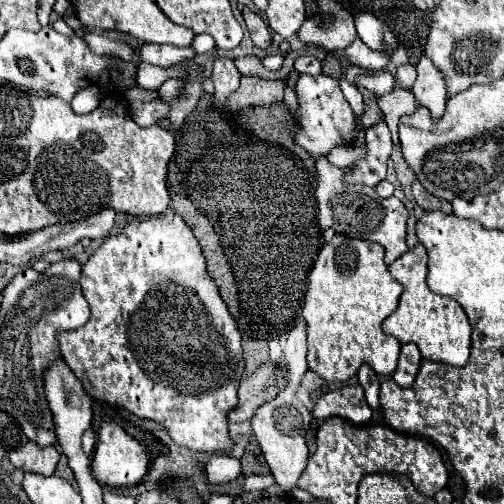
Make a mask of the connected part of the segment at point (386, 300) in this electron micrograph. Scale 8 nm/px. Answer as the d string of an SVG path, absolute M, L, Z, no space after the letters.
M336 234L328 244L322 246L308 274L308 288L304 294L302 318L308 324L308 366L310 370L328 382L334 382L334 380L346 382L366 362L374 368L376 374L390 376L396 370L400 342L384 334L380 326L384 318L388 318L396 310L400 296L402 296L402 286L388 272L388 266L384 264L384 248L380 248L380 244Z

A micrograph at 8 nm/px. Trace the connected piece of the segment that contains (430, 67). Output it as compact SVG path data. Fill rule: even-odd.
M426 56L420 58L416 70L418 70L418 78L416 84L412 86L412 94L420 106L428 108L432 120L438 122L444 116L444 108L446 108L444 78Z

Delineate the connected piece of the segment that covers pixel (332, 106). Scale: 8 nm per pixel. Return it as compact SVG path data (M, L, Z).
M302 74L296 84L296 96L300 102L300 126L298 126L296 142L302 148L306 148L314 158L320 158L332 146L350 142L350 134L354 130L354 114L340 90L338 80L326 74L320 74L316 78Z

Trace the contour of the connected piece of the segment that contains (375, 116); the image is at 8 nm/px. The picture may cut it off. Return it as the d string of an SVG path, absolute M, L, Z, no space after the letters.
M358 88L360 92L362 92L362 96L364 96L364 104L366 104L366 110L364 110L364 116L362 116L362 124L366 126L366 128L370 128L370 126L376 126L380 120L382 120L382 112L380 112L380 108L378 108L378 104L376 104L376 96L370 92L370 90L366 90L366 88Z

